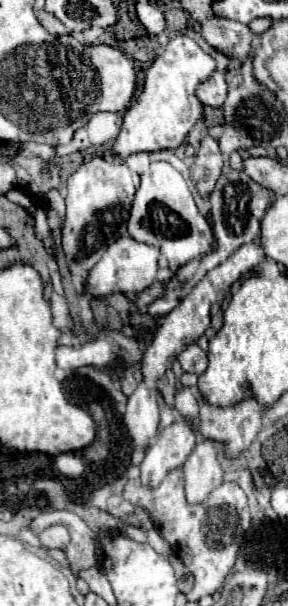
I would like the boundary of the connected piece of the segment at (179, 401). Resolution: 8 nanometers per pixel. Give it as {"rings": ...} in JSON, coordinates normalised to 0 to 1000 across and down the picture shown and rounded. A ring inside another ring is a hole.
{"rings":[[[628,639],[608,645],[608,675],[663,698],[670,705],[670,715],[684,715],[684,682],[691,682],[691,668],[684,668],[684,658],[670,652],[670,645],[656,639]]]}

